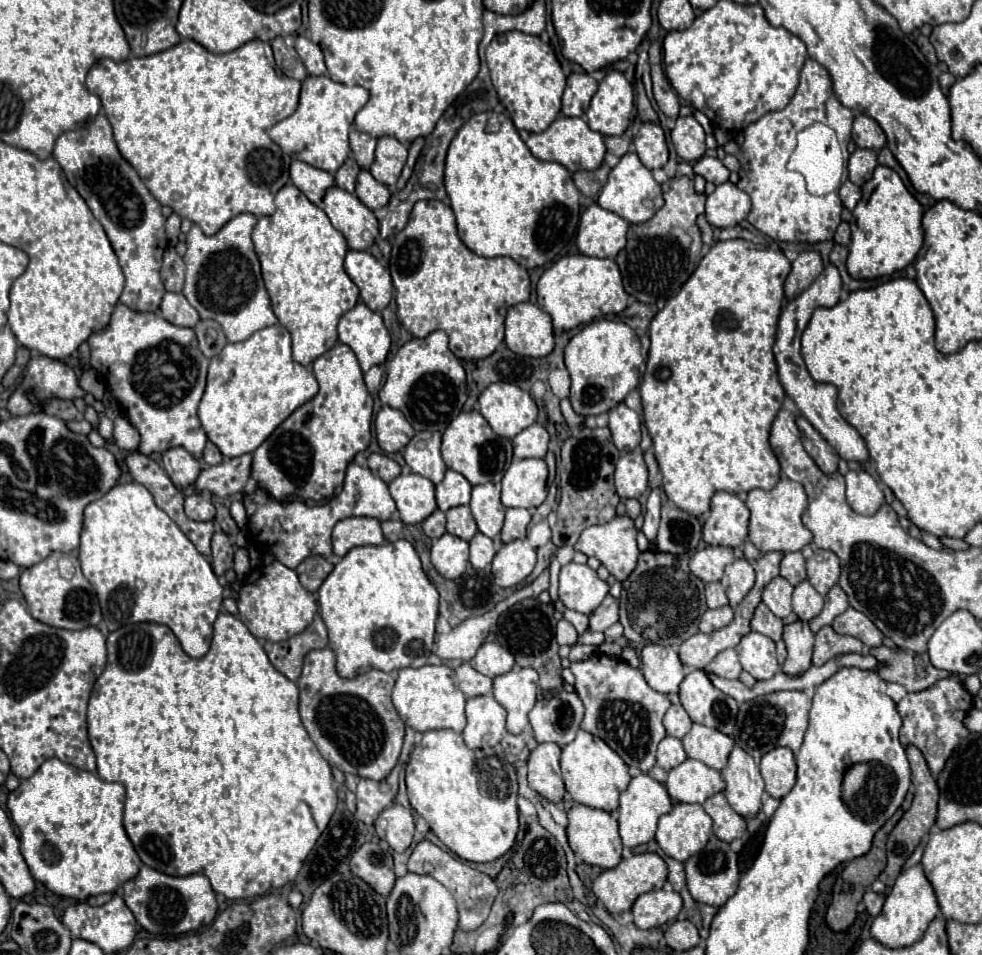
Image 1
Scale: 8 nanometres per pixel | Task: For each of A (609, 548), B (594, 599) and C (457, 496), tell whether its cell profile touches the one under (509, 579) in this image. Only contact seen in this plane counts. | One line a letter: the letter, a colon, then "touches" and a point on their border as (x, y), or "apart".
A: apart
B: apart
C: apart

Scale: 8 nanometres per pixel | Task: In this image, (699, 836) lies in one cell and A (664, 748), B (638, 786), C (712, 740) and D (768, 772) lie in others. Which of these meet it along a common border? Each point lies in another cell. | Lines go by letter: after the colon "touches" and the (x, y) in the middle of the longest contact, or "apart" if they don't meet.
A: apart
B: touches (660, 816)
C: apart
D: apart

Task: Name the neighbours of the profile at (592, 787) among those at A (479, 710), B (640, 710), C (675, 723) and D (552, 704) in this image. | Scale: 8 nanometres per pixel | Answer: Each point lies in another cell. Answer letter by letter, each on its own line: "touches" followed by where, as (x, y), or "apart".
A: apart
B: touches (606, 744)
C: apart
D: touches (572, 740)

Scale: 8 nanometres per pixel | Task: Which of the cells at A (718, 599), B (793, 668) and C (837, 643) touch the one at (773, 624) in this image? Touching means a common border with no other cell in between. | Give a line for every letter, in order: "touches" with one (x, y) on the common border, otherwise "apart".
A: apart
B: touches (782, 630)
C: apart

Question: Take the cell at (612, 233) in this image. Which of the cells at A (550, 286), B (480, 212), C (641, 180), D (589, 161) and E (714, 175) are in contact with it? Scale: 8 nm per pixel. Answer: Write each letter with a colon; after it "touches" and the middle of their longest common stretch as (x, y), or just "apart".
A: touches (595, 256)
B: touches (578, 223)
C: touches (611, 212)
D: apart
E: apart

